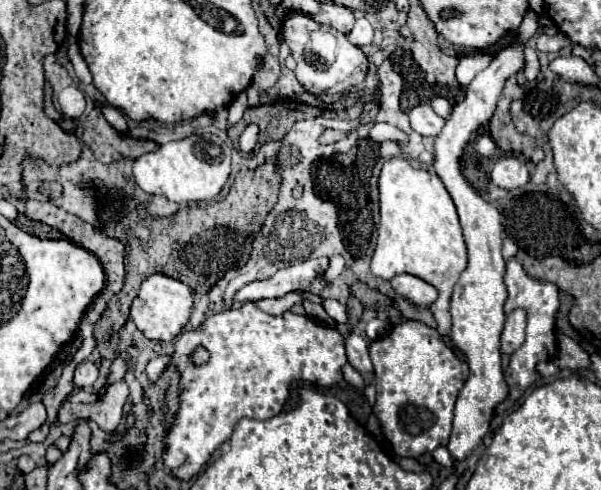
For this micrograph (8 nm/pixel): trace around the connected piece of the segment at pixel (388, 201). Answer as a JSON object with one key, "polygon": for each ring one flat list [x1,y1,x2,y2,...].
{"polygon":[[394,157,388,159,380,173,380,227,378,227,378,243,372,255,370,269,376,277,390,281,394,275,410,273,418,275,420,279,426,279,426,283,434,285,438,289,438,299,432,303,430,311,434,313,434,319,438,321,438,333,442,337,450,335,452,319,450,319,450,295,454,291,454,283,458,281,458,275,466,269,466,243,462,235,462,227,456,215,456,207,452,203,450,193,446,191,444,183,436,173,414,169,408,159]]}

